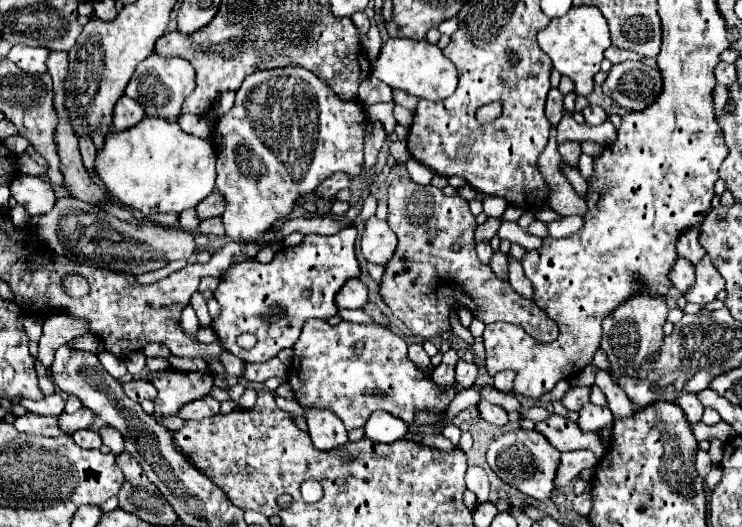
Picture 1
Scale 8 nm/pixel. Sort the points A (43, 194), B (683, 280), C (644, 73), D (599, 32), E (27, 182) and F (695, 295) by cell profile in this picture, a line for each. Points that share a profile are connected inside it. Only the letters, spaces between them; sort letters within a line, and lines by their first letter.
A E
B
C
D
F

